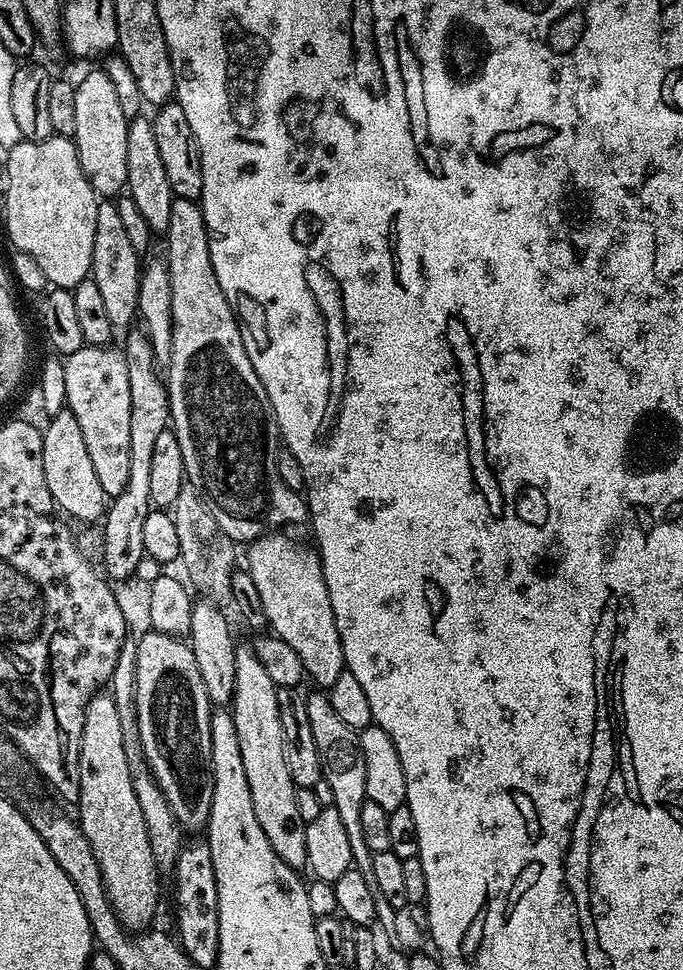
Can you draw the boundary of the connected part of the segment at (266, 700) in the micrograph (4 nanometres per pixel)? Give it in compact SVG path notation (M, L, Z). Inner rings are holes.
M252 646L237 647L234 670L234 694L230 711L234 730L238 734L238 746L242 750L242 766L246 770L250 802L254 802L258 826L262 826L270 846L274 846L274 854L278 854L286 866L303 869L306 865L306 821L298 810L296 783L294 778L290 778L290 770L286 766L277 686L258 660L258 654Z

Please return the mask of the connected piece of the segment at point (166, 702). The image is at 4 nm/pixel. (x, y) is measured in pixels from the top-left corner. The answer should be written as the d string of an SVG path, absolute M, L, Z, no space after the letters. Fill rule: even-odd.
M151 631L145 634L137 646L136 708L145 760L166 796L177 824L188 832L207 829L210 802L214 798L210 758L210 726L214 708L208 703L206 686L202 686L202 673L198 670L198 662L194 662L191 643L168 633Z

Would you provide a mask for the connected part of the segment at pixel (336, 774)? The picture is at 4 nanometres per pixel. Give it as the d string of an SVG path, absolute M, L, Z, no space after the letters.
M313 690L304 697L306 702L306 718L310 718L310 734L314 734L314 750L318 750L320 763L320 779L325 780L334 793L334 802L331 807L338 810L342 818L342 826L350 837L352 863L366 878L366 883L372 892L378 893L378 882L374 882L374 862L372 851L366 846L366 838L362 838L362 806L367 800L366 794L366 758L362 758L362 746L357 729L346 726L334 706L330 706L327 691Z

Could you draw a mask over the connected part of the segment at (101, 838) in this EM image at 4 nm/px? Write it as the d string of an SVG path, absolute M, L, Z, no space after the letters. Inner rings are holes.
M95 694L90 697L86 706L85 725L82 726L80 753L78 754L78 778L81 780L80 816L78 823L82 834L86 834L86 842L90 842L90 850L94 850L94 858L98 862L98 870L102 870L102 882L106 886L106 894L112 903L114 914L121 925L129 930L144 930L156 916L160 908L160 876L156 873L158 857L150 852L149 835L146 834L145 819L142 818L141 807L138 806L137 795L134 794L130 778L129 763L126 762L125 747L122 742L121 720L111 694Z

